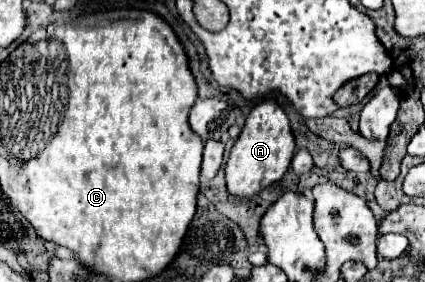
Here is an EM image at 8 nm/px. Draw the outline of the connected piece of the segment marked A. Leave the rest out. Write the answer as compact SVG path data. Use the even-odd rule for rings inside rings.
M272 97L256 103L250 115L246 117L246 125L242 127L238 141L232 145L232 151L226 161L226 185L230 195L252 197L268 185L280 181L290 167L294 151L296 143L284 109Z

